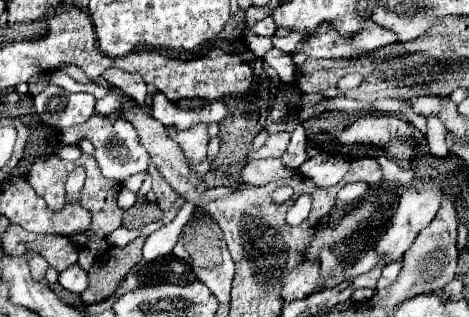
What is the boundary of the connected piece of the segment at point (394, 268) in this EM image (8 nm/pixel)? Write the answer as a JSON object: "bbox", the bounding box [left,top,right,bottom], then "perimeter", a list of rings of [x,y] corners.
{"bbox":[377,262,399,288],"perimeter":[[[399,262],[387,264],[387,266],[383,268],[383,274],[381,274],[379,282],[377,282],[377,288],[387,288],[387,286],[397,278],[397,274],[399,274]]]}

